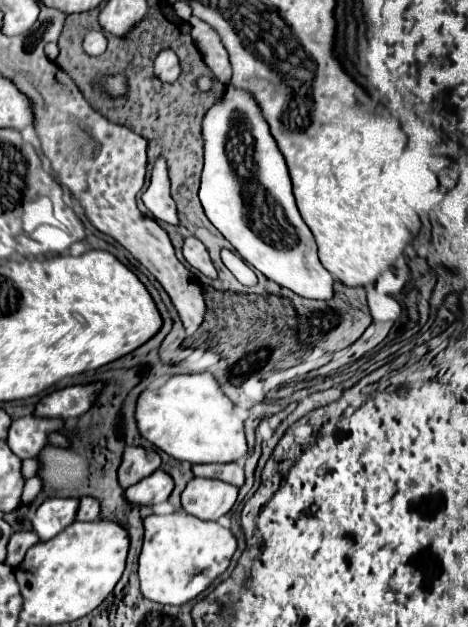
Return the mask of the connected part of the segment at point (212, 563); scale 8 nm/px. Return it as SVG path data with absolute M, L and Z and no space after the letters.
M184 511L150 515L144 521L144 541L138 557L142 595L162 605L182 605L202 593L220 573L226 571L234 551L236 537L216 521L202 521Z

